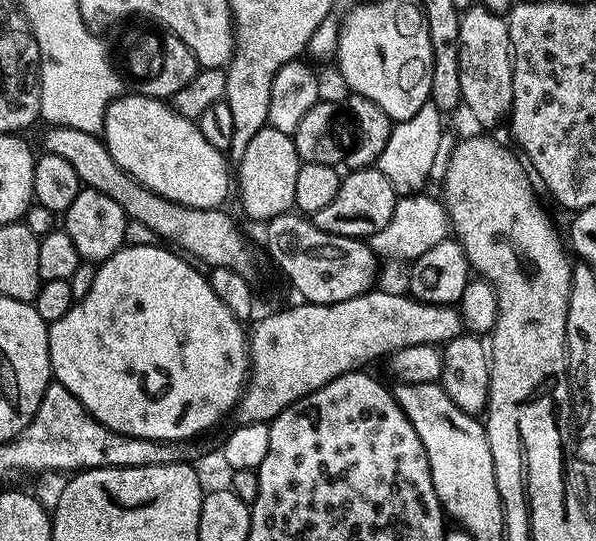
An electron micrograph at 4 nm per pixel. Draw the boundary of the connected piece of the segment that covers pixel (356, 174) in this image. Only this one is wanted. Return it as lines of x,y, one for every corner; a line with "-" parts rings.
378,166
357,167
346,172
339,181
337,197
325,205
313,217
313,222
319,230
330,235
344,235
350,239
363,239
370,237
379,230
385,229
393,215
397,192
379,171

